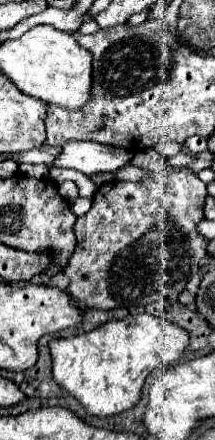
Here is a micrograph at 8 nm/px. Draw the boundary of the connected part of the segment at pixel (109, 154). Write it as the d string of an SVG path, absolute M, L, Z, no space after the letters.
M70 140L64 144L62 152L54 158L48 168L70 168L82 174L116 172L132 160L132 154L124 148L110 148L104 144Z

